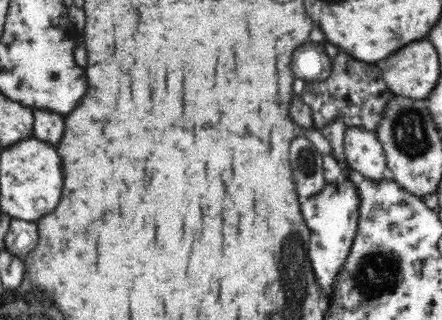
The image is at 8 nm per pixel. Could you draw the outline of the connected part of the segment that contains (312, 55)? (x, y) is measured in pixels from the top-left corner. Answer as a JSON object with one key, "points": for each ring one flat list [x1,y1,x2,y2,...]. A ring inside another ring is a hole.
{"points":[[305,43,299,49,299,69,295,71,295,75,299,79,303,79,306,83,313,80,327,79,332,70,332,61,327,56,327,52,323,49,323,45,319,43]]}

